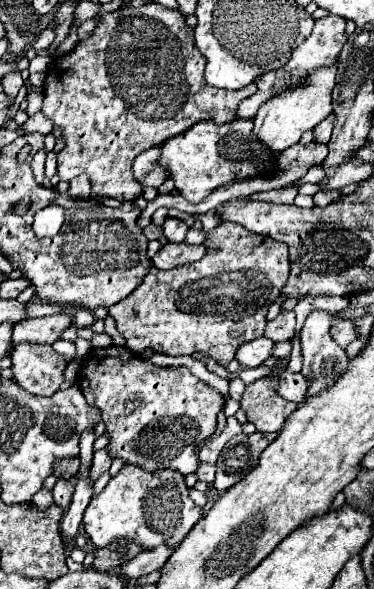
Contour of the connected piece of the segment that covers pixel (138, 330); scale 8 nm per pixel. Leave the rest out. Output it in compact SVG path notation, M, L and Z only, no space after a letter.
M222 222L216 230L208 232L204 246L210 250L200 262L184 264L172 270L152 268L144 282L128 298L108 308L110 316L116 320L116 328L126 338L126 348L132 354L140 356L144 348L152 348L168 356L202 352L214 358L218 364L226 366L232 360L232 352L236 352L240 344L264 336L268 306L282 294L290 274L288 246L268 236L248 232L234 222Z

